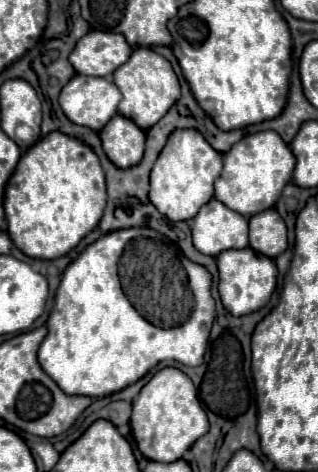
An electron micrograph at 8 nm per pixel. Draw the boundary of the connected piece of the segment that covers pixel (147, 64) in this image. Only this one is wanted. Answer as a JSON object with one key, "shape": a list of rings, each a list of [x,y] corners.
{"shape":[[[147,47],[133,49],[129,61],[115,69],[113,83],[119,87],[119,91],[123,95],[123,99],[119,103],[119,113],[123,117],[129,117],[131,121],[135,121],[141,129],[153,127],[181,95],[179,81],[177,81],[177,75],[171,67],[171,63],[163,55],[159,55]]]}

